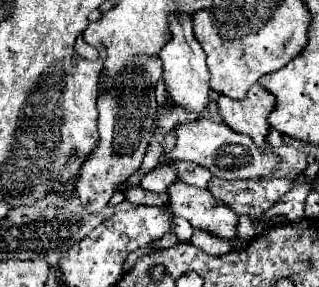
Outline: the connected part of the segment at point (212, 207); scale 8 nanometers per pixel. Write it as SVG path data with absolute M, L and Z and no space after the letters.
M177 180L169 186L169 206L175 216L191 222L193 228L203 228L221 238L233 238L237 216L231 208L217 202L207 188L197 188Z

